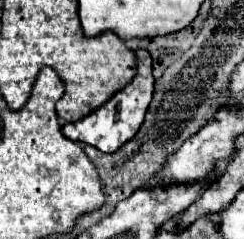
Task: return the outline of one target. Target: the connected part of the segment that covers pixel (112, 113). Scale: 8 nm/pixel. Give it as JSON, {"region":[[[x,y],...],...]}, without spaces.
{"region":[[[137,49],[135,55],[137,55],[137,75],[133,77],[133,81],[127,87],[123,87],[121,91],[117,91],[105,105],[101,105],[99,109],[95,109],[87,117],[83,117],[81,121],[65,123],[63,125],[63,135],[67,139],[93,145],[93,147],[97,147],[99,151],[105,151],[105,153],[113,153],[137,133],[139,125],[143,123],[145,111],[151,103],[153,81],[155,79],[151,75],[151,55],[145,49]]]}

